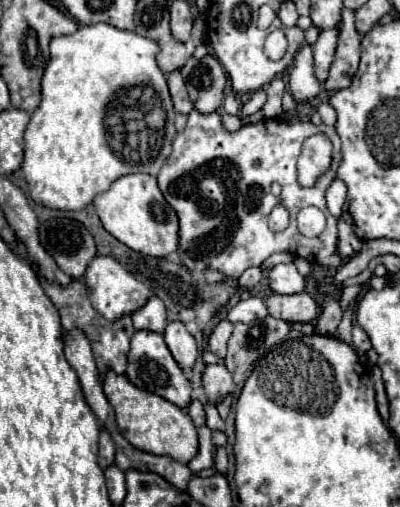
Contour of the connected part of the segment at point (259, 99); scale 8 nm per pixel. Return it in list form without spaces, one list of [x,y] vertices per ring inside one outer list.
[[[258,90],[258,92],[254,92],[252,94],[252,98],[242,106],[242,112],[240,112],[240,118],[244,118],[244,116],[248,116],[248,114],[254,114],[254,112],[258,112],[262,106],[264,106],[264,102],[266,102],[266,92],[264,90]]]

